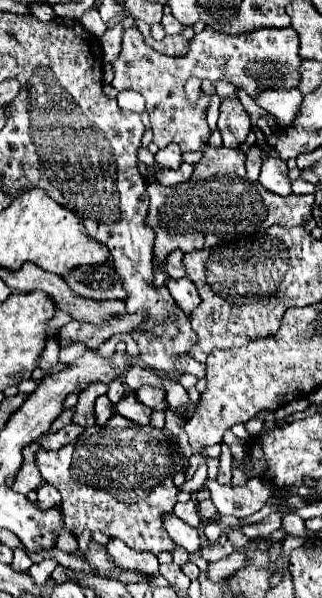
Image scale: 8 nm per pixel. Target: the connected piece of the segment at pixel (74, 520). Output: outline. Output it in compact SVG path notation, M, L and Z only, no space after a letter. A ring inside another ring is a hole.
M114 414L102 426L88 426L74 444L56 452L38 450L34 458L44 482L60 492L64 524L74 538L88 530L120 538L136 552L172 550L174 542L162 526L162 514L172 512L176 504L178 488L172 476L184 470L184 460L164 432Z

